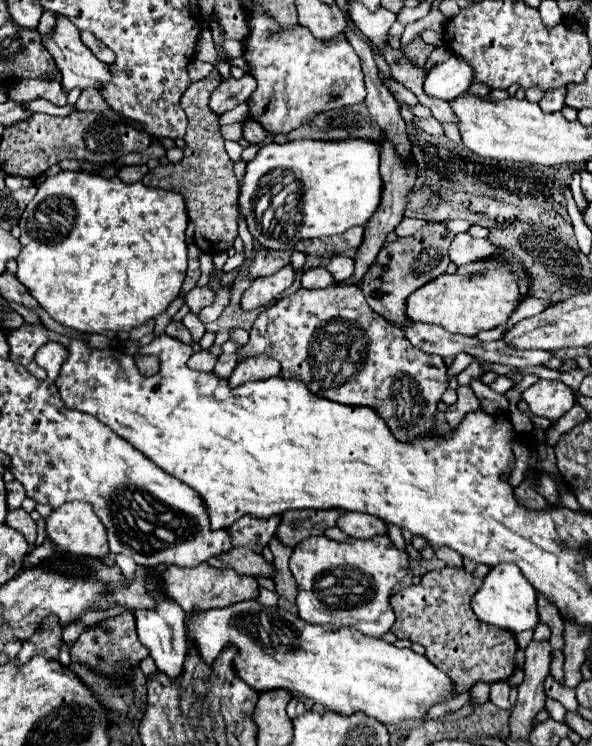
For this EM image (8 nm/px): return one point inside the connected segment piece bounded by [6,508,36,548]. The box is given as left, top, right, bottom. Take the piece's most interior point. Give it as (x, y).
(20, 519)

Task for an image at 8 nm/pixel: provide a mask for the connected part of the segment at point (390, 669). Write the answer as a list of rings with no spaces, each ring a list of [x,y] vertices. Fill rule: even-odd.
[[[256,600],[192,614],[188,618],[188,636],[198,644],[200,656],[206,662],[214,660],[228,642],[236,644],[240,650],[234,660],[236,672],[250,688],[258,692],[284,688],[294,694],[312,698],[316,704],[322,704],[326,710],[336,712],[340,716],[364,712],[366,716],[372,716],[382,724],[402,724],[410,720],[422,722],[434,704],[444,704],[456,696],[454,682],[450,680],[450,676],[436,668],[426,656],[420,656],[410,648],[396,648],[380,638],[360,634],[354,628],[308,624],[300,616],[290,614],[288,610],[282,610],[278,606],[260,606]]]

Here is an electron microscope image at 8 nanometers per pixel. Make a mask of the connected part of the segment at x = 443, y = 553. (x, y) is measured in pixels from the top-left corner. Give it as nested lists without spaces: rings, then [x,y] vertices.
[[[438,548],[438,552],[436,552],[436,558],[440,558],[446,566],[450,566],[450,568],[462,568],[464,564],[462,564],[462,556],[458,554],[458,552],[454,552],[452,548]]]

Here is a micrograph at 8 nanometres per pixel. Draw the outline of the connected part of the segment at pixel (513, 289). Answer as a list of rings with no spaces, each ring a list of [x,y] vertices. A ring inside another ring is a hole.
[[[504,254],[458,266],[454,274],[438,276],[408,298],[408,318],[414,322],[442,326],[452,334],[476,336],[482,330],[492,330],[504,324],[514,314],[524,300],[520,294],[520,278],[530,280],[530,274],[520,262]]]

